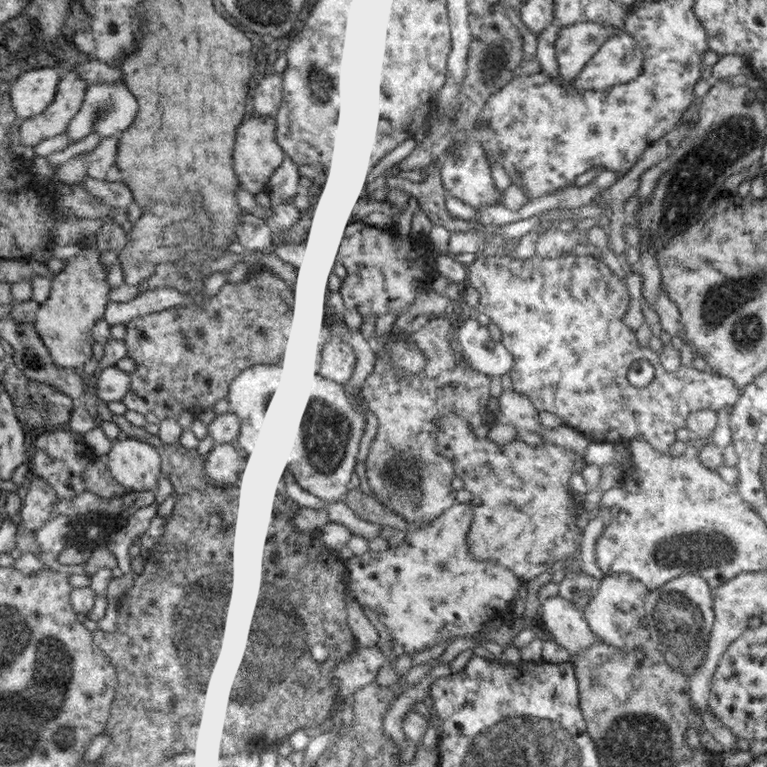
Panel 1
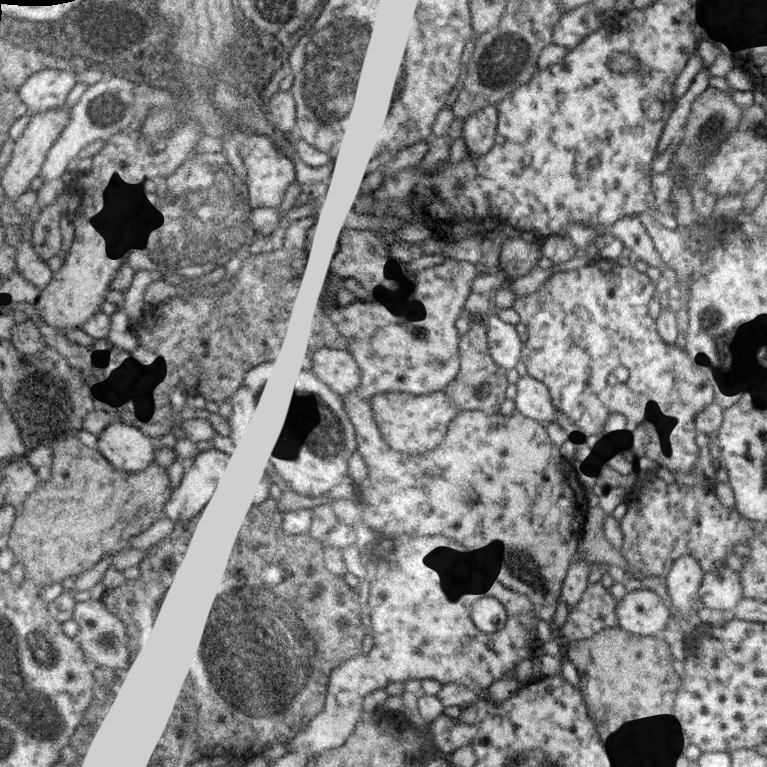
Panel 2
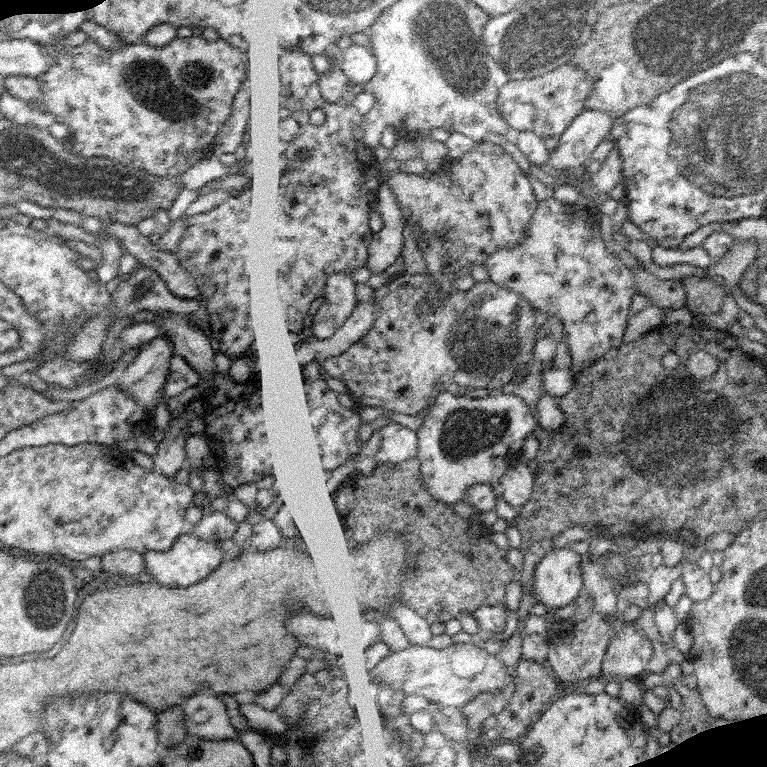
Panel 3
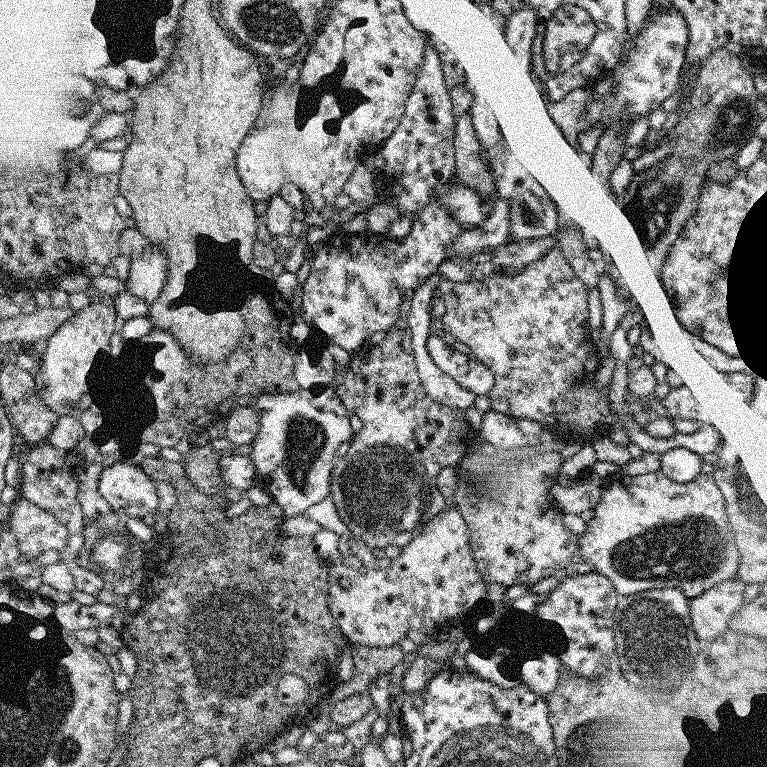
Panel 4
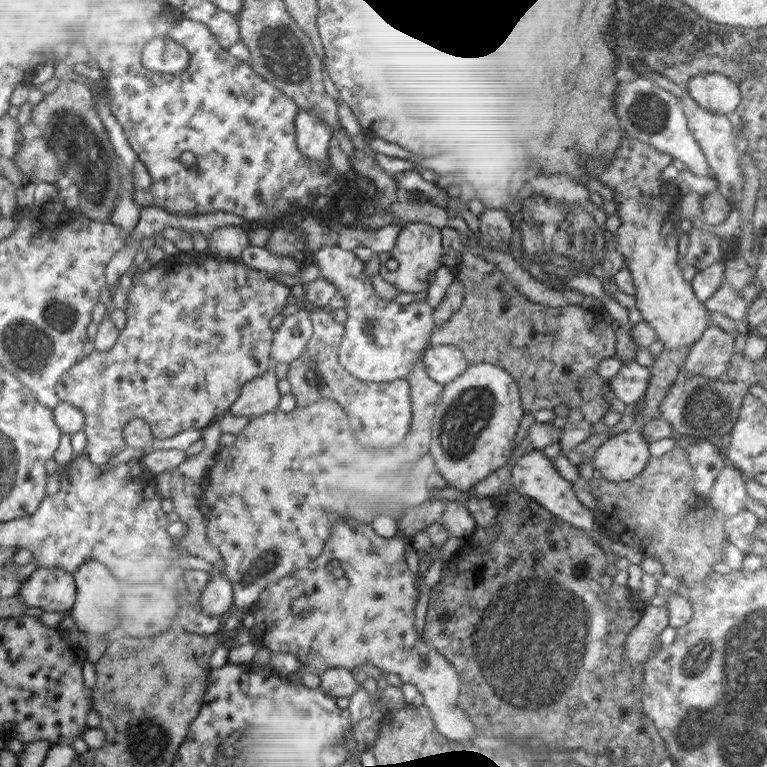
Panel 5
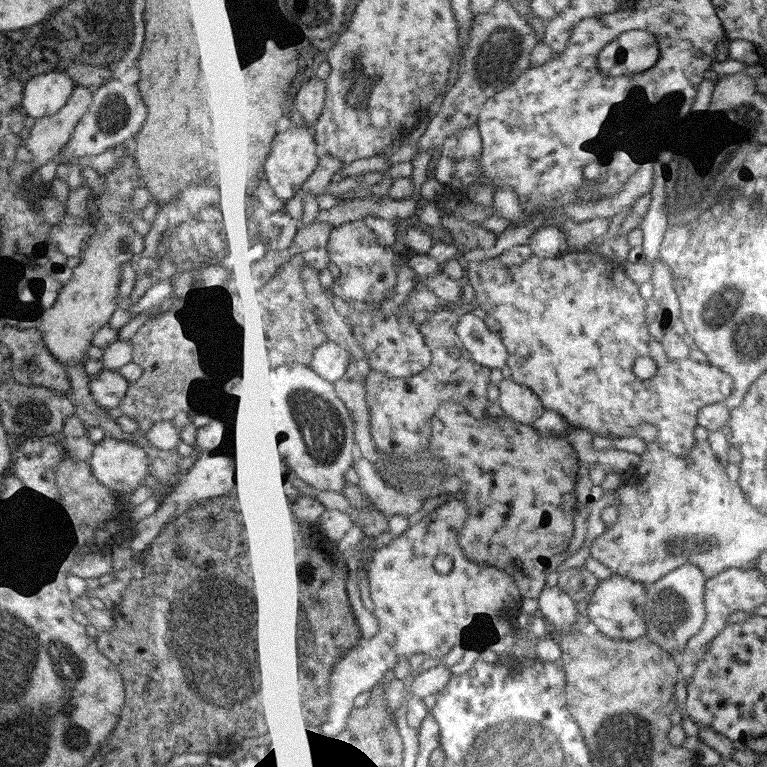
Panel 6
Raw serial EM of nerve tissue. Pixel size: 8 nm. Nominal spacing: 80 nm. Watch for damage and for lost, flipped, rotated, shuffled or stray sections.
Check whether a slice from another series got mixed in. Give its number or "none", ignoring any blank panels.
none

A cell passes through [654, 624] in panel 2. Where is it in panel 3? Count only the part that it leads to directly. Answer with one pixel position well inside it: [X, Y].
[545, 103]

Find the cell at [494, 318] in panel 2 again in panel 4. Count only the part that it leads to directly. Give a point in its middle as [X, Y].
[474, 377]

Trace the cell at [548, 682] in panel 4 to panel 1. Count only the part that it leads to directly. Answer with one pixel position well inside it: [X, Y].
[566, 626]

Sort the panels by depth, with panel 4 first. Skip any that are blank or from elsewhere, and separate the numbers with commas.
4, 3, 1, 6, 5, 2

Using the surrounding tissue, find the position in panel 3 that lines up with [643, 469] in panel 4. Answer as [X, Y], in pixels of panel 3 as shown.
[376, 97]

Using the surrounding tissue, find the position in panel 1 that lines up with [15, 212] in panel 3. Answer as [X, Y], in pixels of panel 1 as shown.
[688, 116]

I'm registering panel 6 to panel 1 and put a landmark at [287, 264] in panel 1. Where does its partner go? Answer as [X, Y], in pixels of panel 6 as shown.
[306, 267]

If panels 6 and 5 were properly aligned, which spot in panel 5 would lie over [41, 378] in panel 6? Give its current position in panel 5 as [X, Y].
[700, 375]

